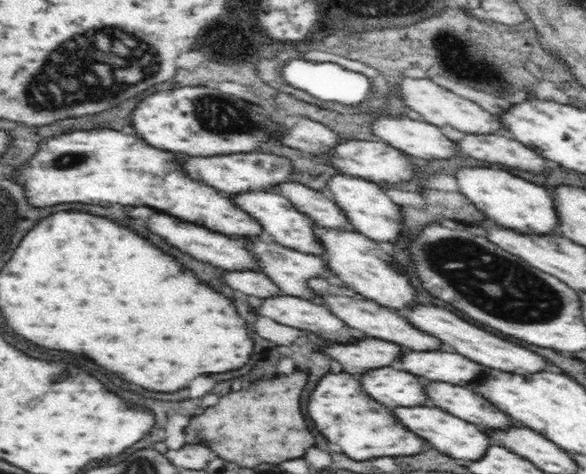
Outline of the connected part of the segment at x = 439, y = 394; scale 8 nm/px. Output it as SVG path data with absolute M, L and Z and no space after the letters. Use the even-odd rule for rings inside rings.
M427 382L425 388L433 406L443 408L445 412L459 416L471 424L485 428L503 428L503 430L513 426L511 420L507 420L507 416L495 408L495 404L487 404L483 396L467 388L443 382Z

